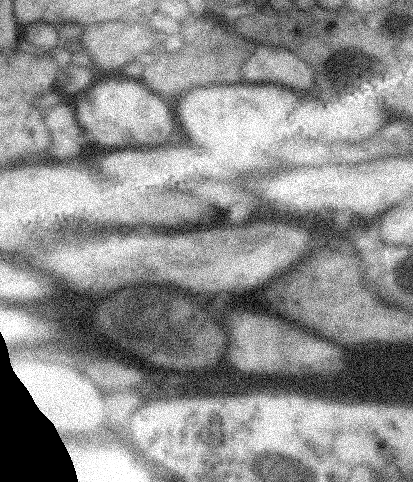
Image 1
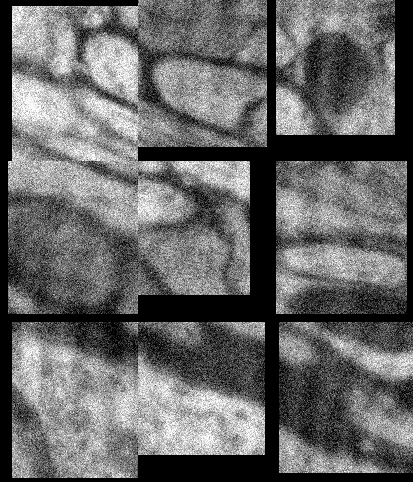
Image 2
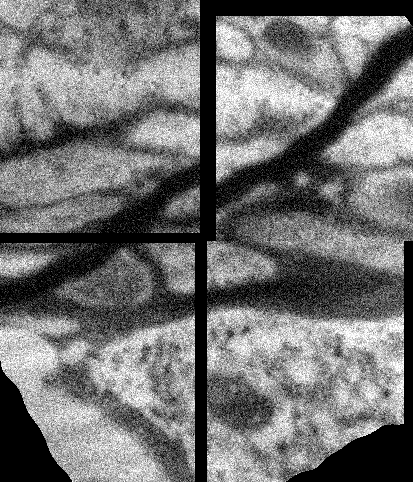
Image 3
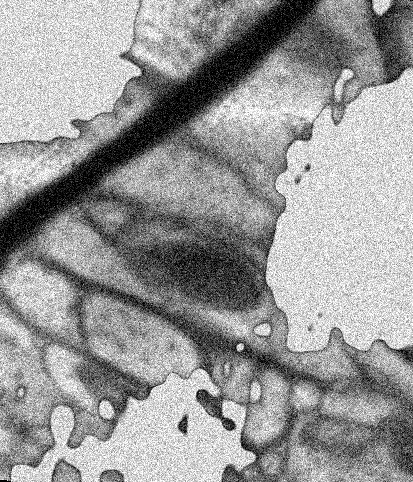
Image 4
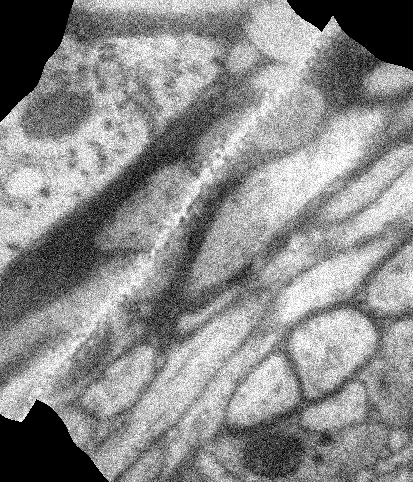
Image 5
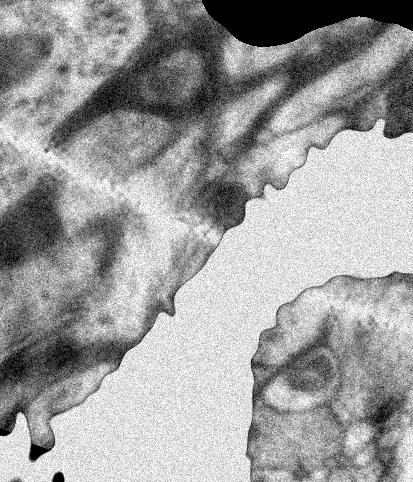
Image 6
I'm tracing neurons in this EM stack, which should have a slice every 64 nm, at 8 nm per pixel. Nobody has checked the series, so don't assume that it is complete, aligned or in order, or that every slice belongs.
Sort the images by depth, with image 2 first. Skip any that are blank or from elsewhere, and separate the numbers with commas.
2, 1, 5, 3, 6, 4

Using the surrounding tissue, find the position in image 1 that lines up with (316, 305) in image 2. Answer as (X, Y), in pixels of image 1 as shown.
(410, 273)

